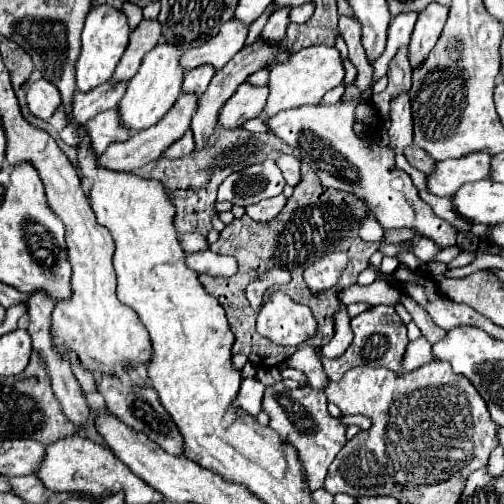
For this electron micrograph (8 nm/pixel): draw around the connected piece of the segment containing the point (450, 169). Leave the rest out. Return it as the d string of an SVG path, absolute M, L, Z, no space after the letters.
M475 152L463 158L451 158L437 162L433 172L427 176L427 190L435 196L451 198L459 186L489 178L489 154Z

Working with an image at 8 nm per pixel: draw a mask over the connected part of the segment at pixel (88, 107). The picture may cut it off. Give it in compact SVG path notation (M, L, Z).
M109 82L105 86L97 86L97 90L91 90L89 94L73 94L71 100L71 112L69 118L73 122L85 124L89 118L97 116L103 110L109 108L117 108L119 100L123 98L127 86L109 86Z

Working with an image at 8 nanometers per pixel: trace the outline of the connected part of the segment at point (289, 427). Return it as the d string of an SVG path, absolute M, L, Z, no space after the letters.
M283 382L269 386L263 396L263 410L269 414L271 422L269 426L289 444L293 444L299 452L299 460L307 470L309 488L315 492L317 488L323 488L323 480L327 476L327 468L337 456L337 452L345 446L347 438L347 424L333 418L327 412L327 398L323 390L313 390L309 386L301 386L295 390L287 390Z

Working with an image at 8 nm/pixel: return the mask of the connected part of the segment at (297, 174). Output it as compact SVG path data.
M285 154L281 160L277 160L277 164L281 166L281 172L289 186L297 186L301 182L301 160Z

